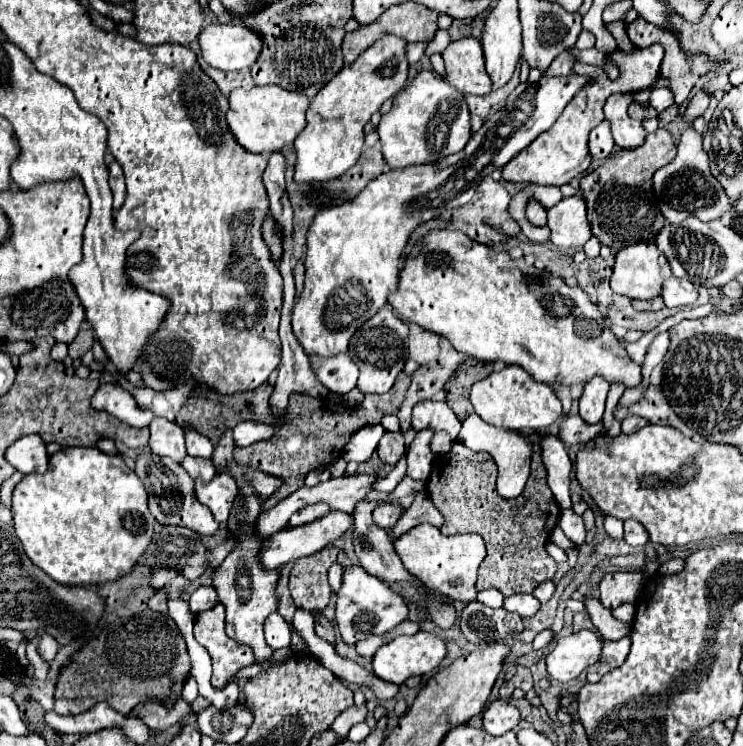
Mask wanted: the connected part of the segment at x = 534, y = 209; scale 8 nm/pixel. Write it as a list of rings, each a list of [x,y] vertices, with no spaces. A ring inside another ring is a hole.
[[[531,200],[527,204],[527,220],[533,226],[545,226],[547,224],[547,212],[545,212],[545,208],[537,200]]]

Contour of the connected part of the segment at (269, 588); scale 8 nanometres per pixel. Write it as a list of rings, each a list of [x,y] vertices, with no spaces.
[[[225,432],[225,436],[221,436],[215,446],[213,466],[215,466],[217,474],[231,474],[239,486],[239,498],[235,498],[235,506],[231,508],[231,514],[227,520],[227,534],[229,534],[229,538],[239,540],[239,546],[235,546],[231,556],[227,556],[225,562],[219,568],[215,568],[213,588],[217,590],[219,600],[227,608],[227,634],[241,644],[251,646],[257,662],[265,662],[271,658],[273,650],[265,644],[263,622],[269,618],[269,614],[277,612],[277,608],[279,608],[279,596],[277,596],[275,588],[279,582],[281,568],[267,570],[259,562],[257,556],[259,556],[259,550],[263,548],[265,536],[259,536],[259,532],[255,530],[255,522],[257,522],[259,514],[263,512],[261,502],[265,502],[267,496],[271,496],[277,488],[281,488],[281,482],[279,482],[279,478],[271,478],[269,474],[251,470],[251,466],[239,466],[239,462],[235,462],[235,458],[233,458],[233,448],[235,448],[233,436],[231,436],[231,432]]]

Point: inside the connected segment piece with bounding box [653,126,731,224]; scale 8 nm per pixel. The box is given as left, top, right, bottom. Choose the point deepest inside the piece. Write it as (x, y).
(685, 187)

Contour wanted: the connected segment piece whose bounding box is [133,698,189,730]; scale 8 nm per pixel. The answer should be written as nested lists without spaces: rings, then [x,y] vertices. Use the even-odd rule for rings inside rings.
[[[179,698],[175,702],[175,708],[173,710],[165,710],[159,704],[137,704],[133,708],[133,712],[151,730],[161,730],[161,728],[169,728],[171,724],[181,722],[183,716],[189,714],[189,704],[182,698]]]

